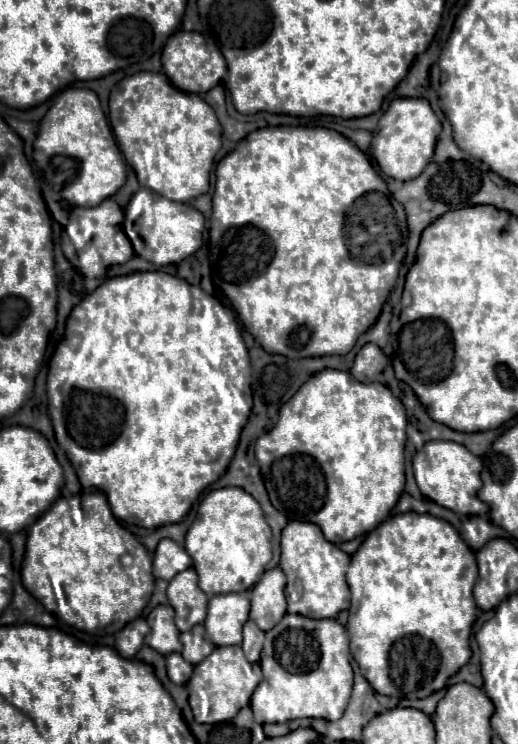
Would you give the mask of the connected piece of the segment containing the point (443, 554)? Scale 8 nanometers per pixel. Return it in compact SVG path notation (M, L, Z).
M418 512L398 514L398 516L392 516L392 518L384 520L382 524L378 524L366 536L366 540L360 544L360 548L352 554L352 562L350 562L350 568L348 568L348 586L352 590L352 604L350 604L350 618L348 618L346 630L350 634L350 652L352 652L354 660L358 662L362 676L370 682L370 686L378 694L408 698L408 700L426 698L432 692L442 690L446 686L448 678L452 674L456 674L470 660L470 656L472 656L470 632L472 632L472 622L476 618L476 604L474 604L474 598L472 598L472 588L474 588L476 576L478 576L478 568L476 568L474 552L464 544L464 540L458 536L458 532L452 528L452 524L448 524L446 520L440 520L436 516L418 514Z

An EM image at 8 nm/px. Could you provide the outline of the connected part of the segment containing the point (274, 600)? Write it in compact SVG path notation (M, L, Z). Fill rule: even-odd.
M272 568L266 570L252 588L250 620L254 620L256 626L264 632L268 628L274 628L286 614L284 586L286 586L284 572L280 568Z

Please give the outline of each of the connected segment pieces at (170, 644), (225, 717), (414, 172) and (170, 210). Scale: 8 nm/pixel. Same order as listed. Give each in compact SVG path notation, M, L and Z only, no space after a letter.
M160 604L156 606L150 614L148 614L148 626L150 632L146 636L146 644L150 648L154 648L160 654L172 654L172 652L180 652L182 644L178 640L180 632L174 624L174 612L172 606L168 604Z
M218 646L214 652L194 666L193 674L187 683L188 702L194 720L200 724L218 724L232 720L240 708L248 706L254 688L260 684L262 672L258 664L244 658L240 646Z
M396 98L378 120L378 132L372 138L372 156L380 170L396 180L416 178L434 154L436 138L442 126L426 100L420 98Z
M140 188L132 196L132 200L126 206L128 220L134 224L134 228L136 228L136 220L138 220L138 236L152 250L150 262L154 262L156 266L182 262L184 258L188 258L190 254L194 254L202 246L202 232L204 232L204 216L202 216L202 212L198 212L190 204L174 202L174 200L168 200L168 198L160 196L160 194L152 194L152 202L146 204L148 196L150 196L148 188Z

